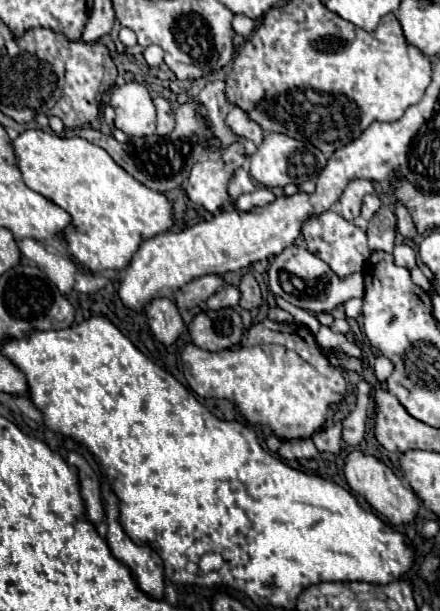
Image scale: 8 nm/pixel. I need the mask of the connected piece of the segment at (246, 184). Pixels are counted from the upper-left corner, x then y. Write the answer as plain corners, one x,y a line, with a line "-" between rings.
241,167
241,169
235,171
235,175
231,177
231,183
229,183
229,195
231,195
233,199
237,199
239,195
251,193
251,191
255,191
253,179
251,179
247,167

